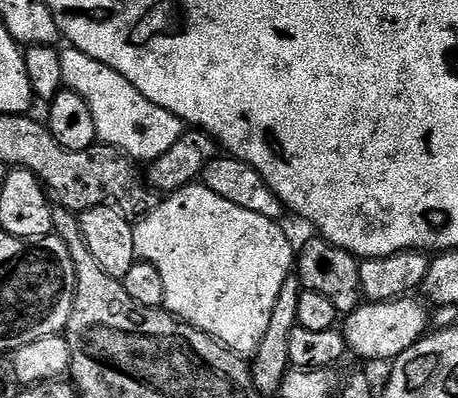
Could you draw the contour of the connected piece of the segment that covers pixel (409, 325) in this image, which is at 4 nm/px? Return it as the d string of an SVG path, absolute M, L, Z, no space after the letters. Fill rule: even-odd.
M410 296L386 303L362 303L352 313L347 314L342 321L342 332L344 342L348 345L348 353L361 357L364 361L391 363L398 355L402 355L402 351L414 347L414 343L418 343L430 329L429 306L423 300L416 300L415 296Z

